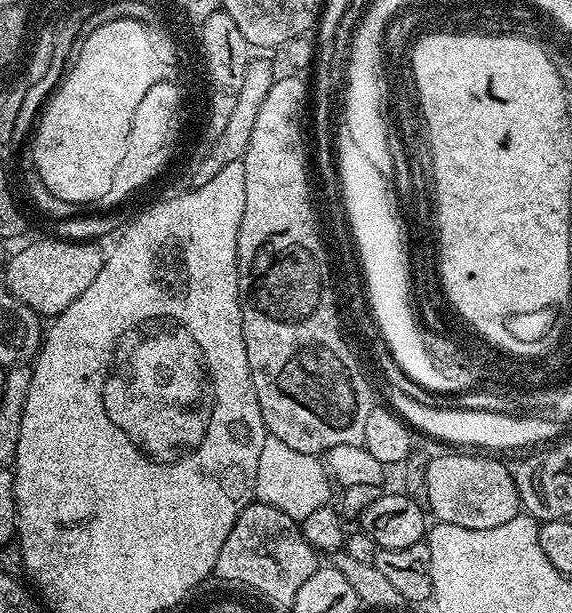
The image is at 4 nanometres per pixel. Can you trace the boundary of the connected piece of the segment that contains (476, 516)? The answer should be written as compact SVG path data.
M469 451L445 452L449 453L430 460L423 470L424 500L428 512L432 516L434 513L438 522L467 527L471 531L487 531L487 527L499 527L519 516L521 500L508 464L505 466L503 462L496 461L493 455L474 455Z

